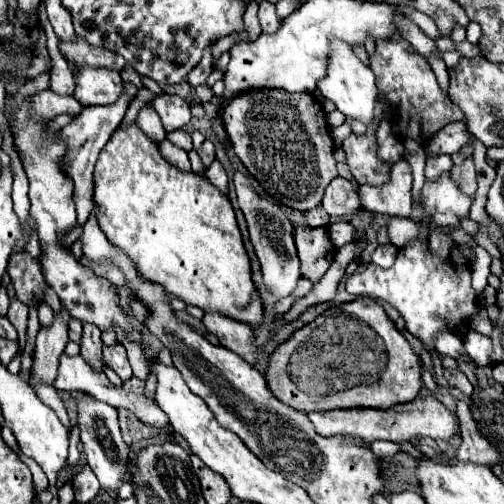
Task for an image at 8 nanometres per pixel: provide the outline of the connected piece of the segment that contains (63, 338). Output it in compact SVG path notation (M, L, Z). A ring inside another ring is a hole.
M62 306L58 314L54 314L54 322L50 326L40 326L36 336L36 350L34 350L34 364L32 364L32 382L46 382L52 384L56 378L56 362L64 352L68 342L68 322L72 316Z

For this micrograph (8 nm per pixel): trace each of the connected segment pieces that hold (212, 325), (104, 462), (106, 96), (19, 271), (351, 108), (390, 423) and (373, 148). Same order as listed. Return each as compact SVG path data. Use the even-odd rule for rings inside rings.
M218 312L204 314L202 322L208 328L208 332L212 332L220 340L220 344L224 348L236 352L238 356L242 356L250 364L256 362L254 336L252 336L252 328L248 324L238 322L230 316L224 316L224 314L218 314Z
M84 396L78 402L78 414L80 414L78 424L82 430L80 440L84 444L84 454L86 454L88 466L92 468L92 472L96 474L96 478L100 480L100 484L104 488L112 488L112 490L120 488L124 484L124 474L130 474L130 470L132 470L132 450L120 436L116 408Z
M82 66L80 72L74 74L74 98L82 106L96 106L96 104L112 104L120 96L122 78L116 70L108 68L90 68Z
M24 252L14 254L14 256L10 258L8 272L10 272L10 278L12 278L12 282L14 282L16 296L18 296L24 304L30 304L30 300L32 300L34 296L38 296L40 300L44 298L44 292L46 292L48 284L44 282L42 266L38 264L36 258L30 258L30 256L24 254Z
M336 46L336 50L330 56L330 66L328 66L328 74L326 78L322 78L318 82L320 92L324 94L324 98L332 100L336 104L336 108L352 120L360 120L366 126L374 124L374 108L378 102L378 88L376 88L376 80L374 80L374 72L368 70L368 66L364 66L356 54L352 50L348 50L348 46Z
M418 396L408 404L396 404L390 410L374 408L348 408L348 410L330 410L330 412L310 412L310 422L314 424L316 434L320 436L350 436L358 438L364 444L374 440L410 440L412 436L430 436L434 440L450 440L458 430L458 418L434 396ZM390 412L390 416L388 416Z
M376 126L368 128L366 136L350 134L342 140L342 150L346 152L346 164L354 174L358 184L380 186L388 180L390 164L378 160L378 144L376 144Z

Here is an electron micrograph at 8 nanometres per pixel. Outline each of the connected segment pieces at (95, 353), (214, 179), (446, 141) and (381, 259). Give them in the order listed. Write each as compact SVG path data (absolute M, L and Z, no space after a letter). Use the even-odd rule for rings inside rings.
M82 322L84 326L84 334L80 340L80 354L84 354L84 358L88 358L88 362L92 362L98 370L102 370L104 362L102 362L102 340L100 340L100 330L98 326L90 324L90 322Z
M214 160L208 167L205 171L205 177L207 177L208 181L214 184L223 194L228 195L229 179L222 164L218 160Z
M452 122L446 124L440 132L434 134L430 142L430 152L434 154L454 154L458 152L464 144L468 144L468 130L464 122Z
M392 243L380 245L372 254L372 262L381 266L382 268L390 268L395 262L397 252L398 249Z

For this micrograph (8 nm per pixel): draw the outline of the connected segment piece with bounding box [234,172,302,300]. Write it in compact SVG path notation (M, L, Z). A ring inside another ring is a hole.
M242 172L234 174L234 186L236 186L236 194L238 194L238 206L244 212L244 218L248 224L250 242L252 242L254 252L262 266L262 280L264 280L268 292L276 300L282 300L296 290L296 284L302 278L300 260L298 260L298 252L294 246L294 226L282 212L282 206L274 198L262 198L254 190L252 180L248 176L244 176Z

